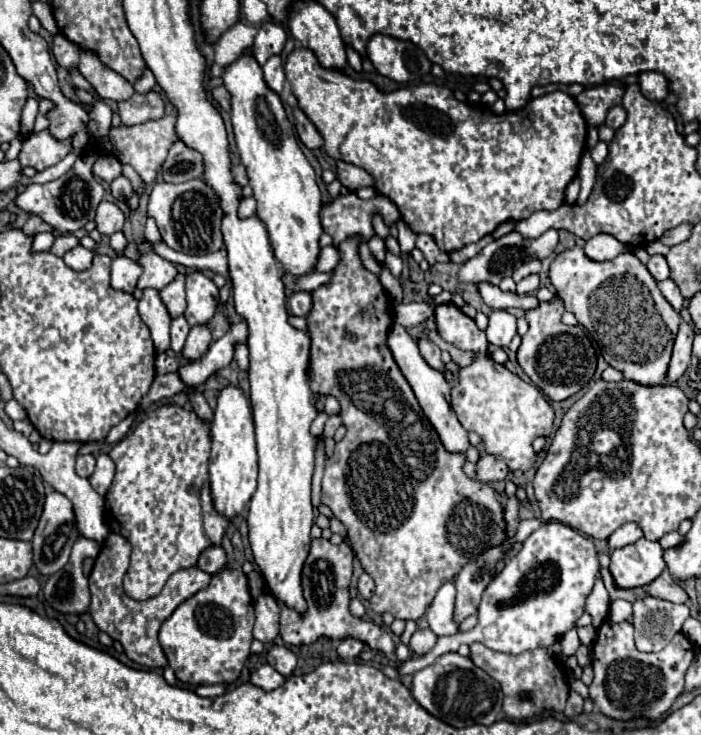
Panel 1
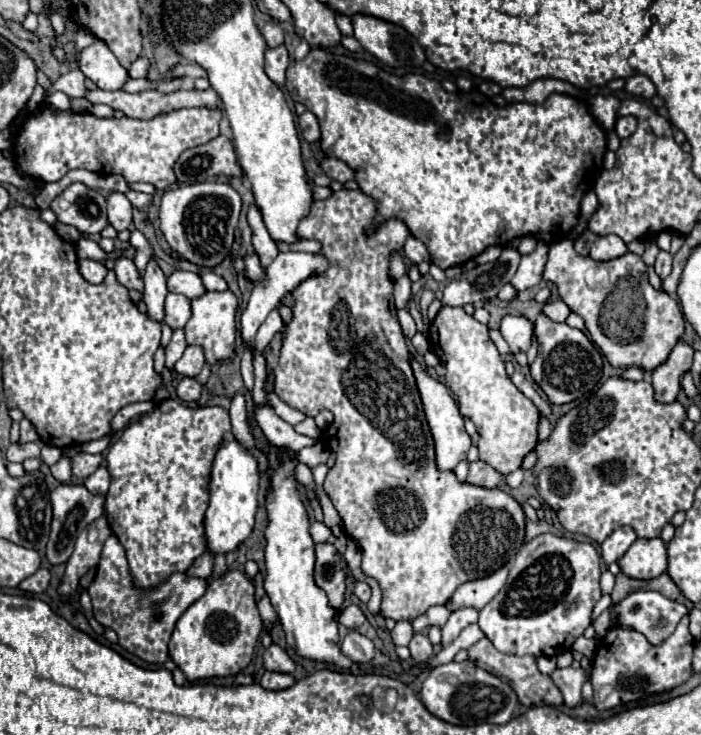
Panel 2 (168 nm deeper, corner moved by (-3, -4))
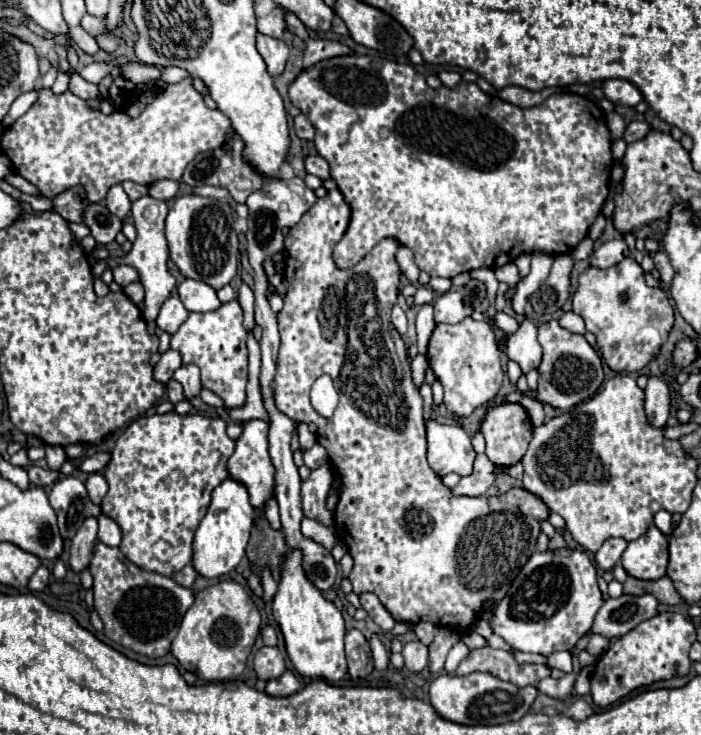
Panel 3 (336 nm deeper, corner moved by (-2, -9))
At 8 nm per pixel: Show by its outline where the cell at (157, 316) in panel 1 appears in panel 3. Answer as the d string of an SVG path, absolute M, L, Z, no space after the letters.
M141 197L133 203L133 219L135 219L135 227L137 227L137 239L133 243L133 249L121 257L121 259L107 259L109 265L117 265L117 263L127 263L133 265L139 275L141 275L141 283L145 287L145 309L143 309L143 317L147 321L155 321L157 313L163 305L163 301L171 295L171 291L175 289L177 281L175 277L169 273L167 269L167 259L169 259L169 249L167 249L167 239L165 239L165 217L169 213L169 207L165 201L153 199L153 197Z

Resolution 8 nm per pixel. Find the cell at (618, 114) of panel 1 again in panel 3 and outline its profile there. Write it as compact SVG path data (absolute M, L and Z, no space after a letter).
M633 121L633 123L627 125L623 139L625 139L627 143L633 143L633 141L643 139L649 131L651 131L651 125L649 125L649 123L645 123L645 121Z

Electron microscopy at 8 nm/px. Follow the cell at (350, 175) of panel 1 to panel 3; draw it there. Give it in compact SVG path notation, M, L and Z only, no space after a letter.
M307 155L305 157L305 171L311 175L317 175L319 179L329 179L329 165L323 157Z

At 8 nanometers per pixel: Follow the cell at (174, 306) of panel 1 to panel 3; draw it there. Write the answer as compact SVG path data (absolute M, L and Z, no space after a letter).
M169 297L165 303L163 303L163 307L161 307L161 311L159 311L159 317L157 317L157 327L161 327L163 331L167 331L167 333L175 333L179 327L181 327L181 323L187 319L187 315L189 315L189 311L183 307L183 303L179 301L179 297Z

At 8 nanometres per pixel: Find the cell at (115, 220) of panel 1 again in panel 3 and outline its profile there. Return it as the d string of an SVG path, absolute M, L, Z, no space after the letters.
M113 185L113 187L107 191L105 201L107 201L107 209L109 209L113 215L117 215L119 219L123 219L123 217L131 211L131 201L129 201L129 197L127 197L127 193L123 191L121 185Z

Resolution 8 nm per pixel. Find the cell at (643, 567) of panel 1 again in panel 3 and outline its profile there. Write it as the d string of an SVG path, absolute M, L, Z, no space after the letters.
M653 525L645 535L641 535L641 539L627 543L621 563L635 579L661 579L669 563L667 545L667 535Z

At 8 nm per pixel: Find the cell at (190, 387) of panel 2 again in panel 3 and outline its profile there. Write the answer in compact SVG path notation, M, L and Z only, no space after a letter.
M171 379L165 387L167 387L167 397L169 397L169 401L171 401L171 403L179 403L179 401L183 401L183 399L185 399L181 383L177 383L175 379Z

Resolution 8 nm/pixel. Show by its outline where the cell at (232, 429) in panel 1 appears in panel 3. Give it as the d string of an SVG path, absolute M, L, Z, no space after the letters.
M227 477L219 487L215 487L209 511L199 523L199 529L195 531L195 539L193 539L191 565L195 567L197 575L207 577L207 579L217 579L233 571L241 563L247 541L249 541L249 533L253 527L253 513L255 509L249 503L247 489L241 483Z

